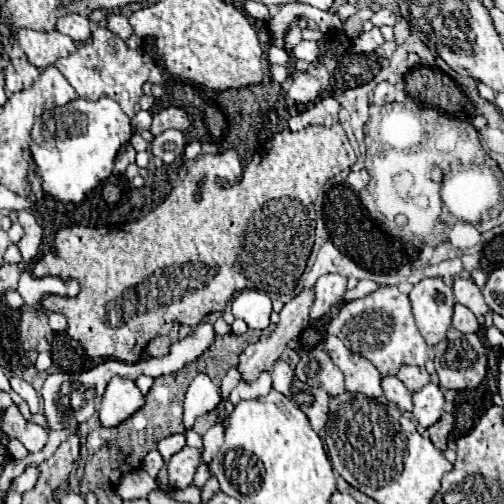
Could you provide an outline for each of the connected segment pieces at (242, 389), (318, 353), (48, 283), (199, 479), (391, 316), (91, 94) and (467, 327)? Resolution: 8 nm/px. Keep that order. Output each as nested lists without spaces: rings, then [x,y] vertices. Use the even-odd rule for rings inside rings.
[[[264,372],[264,374],[260,374],[260,376],[258,376],[256,380],[252,380],[252,382],[240,382],[240,384],[228,394],[228,400],[230,400],[232,404],[238,404],[238,402],[244,400],[244,398],[260,398],[260,396],[268,394],[270,388],[272,388],[272,378],[270,378],[268,372]]]
[[[324,348],[300,350],[300,362],[294,374],[310,386],[324,388],[330,396],[346,392],[342,370],[332,362],[332,358],[328,358],[328,352]]]
[[[28,268],[22,270],[20,282],[18,282],[18,292],[28,306],[36,306],[46,294],[68,296],[68,290],[60,278],[54,278],[54,276],[36,278]]]
[[[200,460],[200,466],[198,466],[198,470],[196,470],[192,484],[194,484],[194,486],[203,487],[210,476],[211,472],[208,470],[206,462],[204,462],[204,460]]]
[[[380,286],[360,300],[346,302],[326,330],[338,336],[352,352],[368,358],[382,376],[396,374],[404,364],[424,366],[434,356],[434,346],[428,346],[424,338],[420,338],[420,330],[416,330],[410,298],[396,286]]]
[[[96,28],[88,42],[82,42],[76,50],[76,54],[58,60],[54,66],[62,72],[62,76],[70,82],[70,86],[78,92],[80,98],[86,100],[98,100],[102,96],[108,96],[116,100],[126,114],[132,118],[136,112],[140,112],[140,96],[142,96],[142,84],[148,80],[152,58],[142,50],[130,50],[126,42],[112,34],[108,28]]]
[[[456,304],[456,306],[454,306],[452,326],[454,326],[456,330],[464,332],[464,334],[468,334],[468,332],[478,332],[478,328],[480,328],[476,316],[474,316],[466,306],[462,306],[462,304]]]

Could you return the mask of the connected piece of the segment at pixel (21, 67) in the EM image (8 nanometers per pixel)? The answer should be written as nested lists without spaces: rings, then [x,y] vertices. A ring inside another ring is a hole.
[[[26,57],[12,60],[12,65],[15,72],[5,74],[5,86],[9,93],[30,87],[40,75],[38,68],[32,66]]]

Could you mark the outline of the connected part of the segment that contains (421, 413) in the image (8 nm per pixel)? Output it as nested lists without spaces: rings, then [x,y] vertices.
[[[430,382],[428,386],[424,386],[422,390],[414,392],[412,394],[412,400],[414,400],[414,410],[412,410],[412,416],[418,420],[420,426],[428,428],[432,426],[434,422],[438,422],[442,416],[444,416],[444,392],[438,384]]]

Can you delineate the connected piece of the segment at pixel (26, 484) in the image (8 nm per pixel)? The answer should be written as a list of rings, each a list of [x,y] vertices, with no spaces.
[[[26,466],[26,470],[22,472],[22,476],[18,476],[18,480],[16,480],[16,490],[18,490],[20,494],[26,492],[26,490],[30,490],[30,488],[36,484],[38,476],[40,476],[38,466]]]

